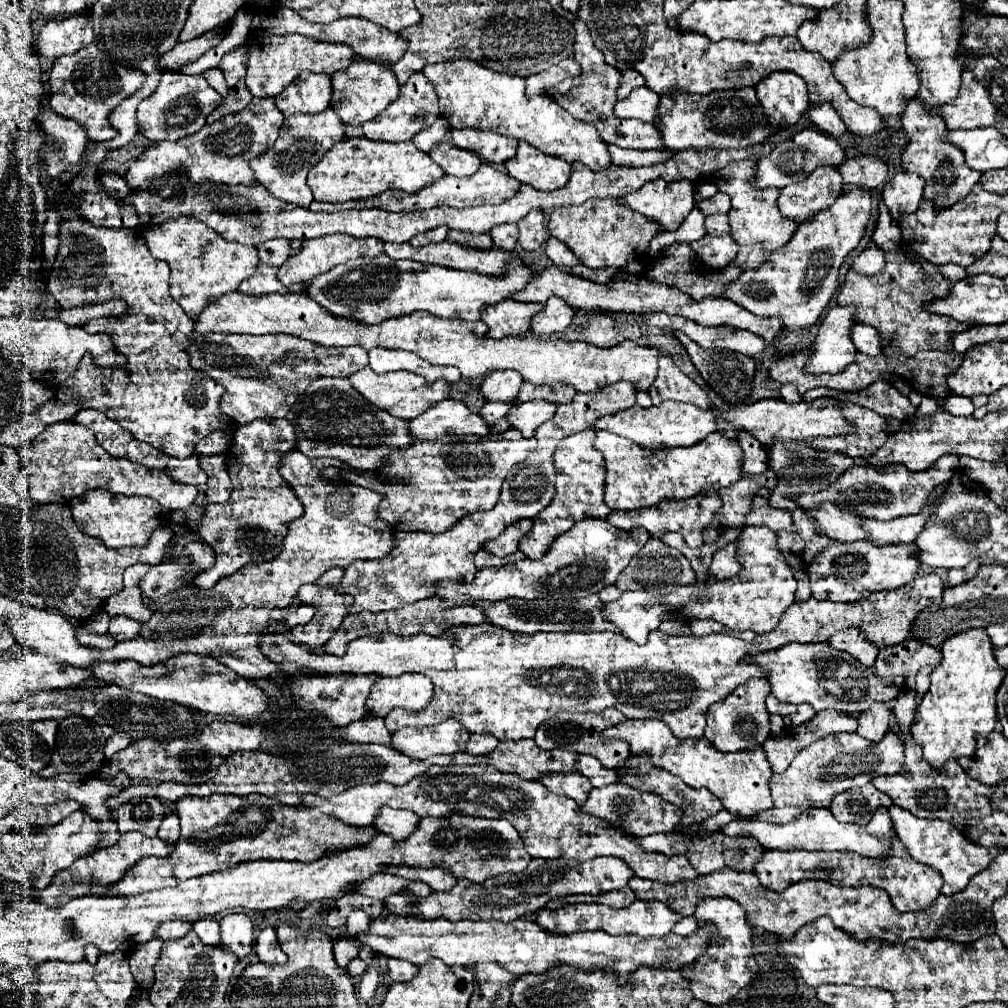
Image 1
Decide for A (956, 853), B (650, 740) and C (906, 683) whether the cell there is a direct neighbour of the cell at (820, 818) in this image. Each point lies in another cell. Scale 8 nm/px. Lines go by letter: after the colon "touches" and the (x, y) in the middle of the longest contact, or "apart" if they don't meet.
A: touches (890, 818)
B: touches (743, 818)
C: apart

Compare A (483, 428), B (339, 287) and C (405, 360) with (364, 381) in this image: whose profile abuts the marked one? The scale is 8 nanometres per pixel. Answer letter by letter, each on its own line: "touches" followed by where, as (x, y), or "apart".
A: touches (428, 408)
B: apart
C: touches (409, 371)

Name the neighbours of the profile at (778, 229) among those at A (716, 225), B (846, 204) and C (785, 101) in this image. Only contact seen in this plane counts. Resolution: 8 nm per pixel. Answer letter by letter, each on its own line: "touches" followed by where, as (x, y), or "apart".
A: touches (728, 223)
B: touches (773, 251)
C: apart

